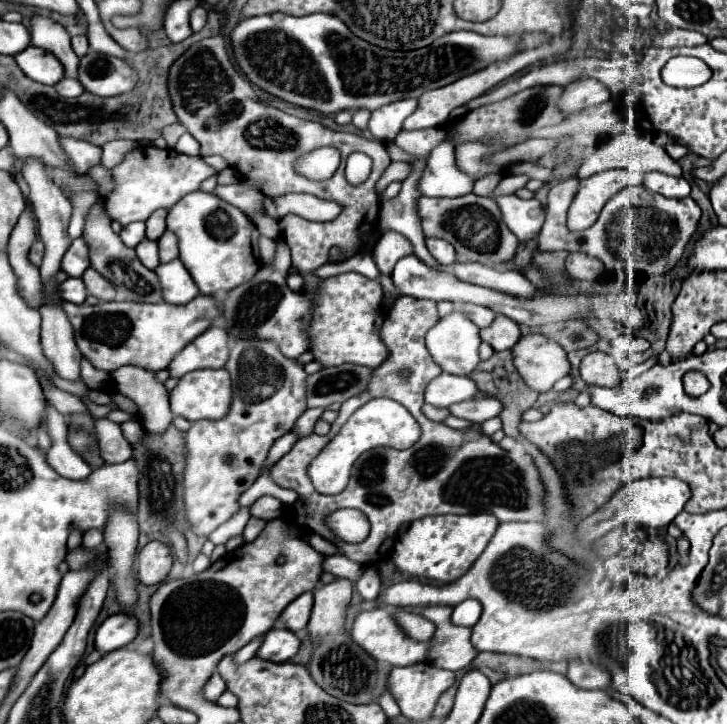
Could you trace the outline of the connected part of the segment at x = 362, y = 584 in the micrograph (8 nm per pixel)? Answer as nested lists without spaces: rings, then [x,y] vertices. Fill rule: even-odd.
[[[365,569],[363,577],[357,581],[357,591],[359,591],[361,597],[367,599],[367,601],[377,599],[377,595],[381,593],[381,581],[379,581],[377,569]]]

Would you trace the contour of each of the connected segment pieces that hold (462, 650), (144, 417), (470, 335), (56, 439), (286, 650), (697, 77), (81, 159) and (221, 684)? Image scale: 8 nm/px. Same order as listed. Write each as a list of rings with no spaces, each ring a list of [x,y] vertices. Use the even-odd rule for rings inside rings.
[[[407,607],[407,611],[427,617],[437,627],[427,653],[427,661],[431,665],[458,671],[470,665],[477,656],[478,652],[470,641],[471,628],[451,623],[451,607]]]
[[[125,365],[111,373],[111,381],[119,393],[139,405],[139,421],[149,433],[163,433],[163,429],[171,425],[169,393],[165,385],[157,381],[155,371]]]
[[[453,311],[443,317],[429,333],[427,333],[427,349],[433,361],[441,367],[443,373],[469,375],[479,365],[479,349],[481,337],[479,329],[461,313]]]
[[[47,401],[47,429],[51,437],[51,447],[47,451],[47,463],[61,473],[65,479],[87,479],[91,475],[91,467],[87,461],[77,455],[67,443],[67,425],[65,417]]]
[[[271,629],[265,635],[263,645],[257,651],[257,657],[267,661],[291,661],[301,647],[301,641],[289,629]]]
[[[673,57],[663,67],[663,81],[673,87],[697,87],[709,77],[709,67],[697,57]]]
[[[59,135],[61,147],[65,151],[65,155],[69,157],[75,173],[87,173],[91,167],[101,163],[101,147],[91,145],[87,141],[79,141],[73,137],[63,137]]]
[[[215,673],[215,675],[207,681],[207,685],[205,685],[205,697],[207,697],[209,701],[217,701],[219,695],[221,695],[225,689],[227,689],[227,687],[225,687],[225,681]]]

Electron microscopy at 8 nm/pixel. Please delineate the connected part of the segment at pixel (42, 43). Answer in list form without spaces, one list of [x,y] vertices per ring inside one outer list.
[[[33,15],[31,17],[31,43],[53,53],[65,67],[67,77],[77,77],[79,57],[71,49],[71,37],[63,25],[51,17]]]

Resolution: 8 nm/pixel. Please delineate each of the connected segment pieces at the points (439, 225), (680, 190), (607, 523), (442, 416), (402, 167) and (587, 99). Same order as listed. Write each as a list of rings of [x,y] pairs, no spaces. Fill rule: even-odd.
[[[473,193],[455,199],[419,197],[417,213],[425,237],[439,237],[449,241],[455,247],[457,255],[465,255],[469,261],[479,261],[483,265],[495,267],[499,263],[511,261],[517,251],[519,239],[507,229],[505,221],[501,221],[501,213],[493,197],[479,197]]]
[[[647,173],[643,177],[643,187],[651,189],[651,193],[659,193],[663,197],[687,197],[691,193],[691,185],[685,177],[669,177],[663,173]]]
[[[659,477],[659,479],[643,479],[633,481],[625,487],[621,487],[607,505],[599,507],[593,515],[585,517],[577,527],[577,539],[585,545],[593,543],[595,539],[603,537],[607,531],[611,531],[617,525],[625,523],[637,523],[647,529],[667,527],[685,507],[685,503],[691,499],[691,487],[685,481],[679,481],[677,477]]]
[[[423,405],[423,413],[425,413],[427,419],[439,421],[439,423],[449,417],[449,409],[435,409],[435,407],[431,407],[431,405]]]
[[[391,162],[389,167],[384,171],[381,179],[376,184],[376,191],[381,194],[385,187],[393,181],[402,182],[407,178],[411,171],[411,166],[405,162]]]
[[[579,79],[563,87],[563,97],[559,97],[559,111],[561,113],[579,113],[587,107],[599,105],[609,101],[609,89],[595,81],[595,79]]]

